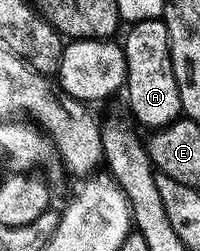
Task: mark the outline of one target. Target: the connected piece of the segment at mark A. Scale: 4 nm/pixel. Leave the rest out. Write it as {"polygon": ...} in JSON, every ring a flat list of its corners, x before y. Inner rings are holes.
{"polygon":[[163,19,138,20,122,39,124,61,128,67,126,93,128,92,128,108,133,112,137,125,145,124,148,130,164,128,181,115,178,82,174,78,174,66,170,58,168,31]]}

